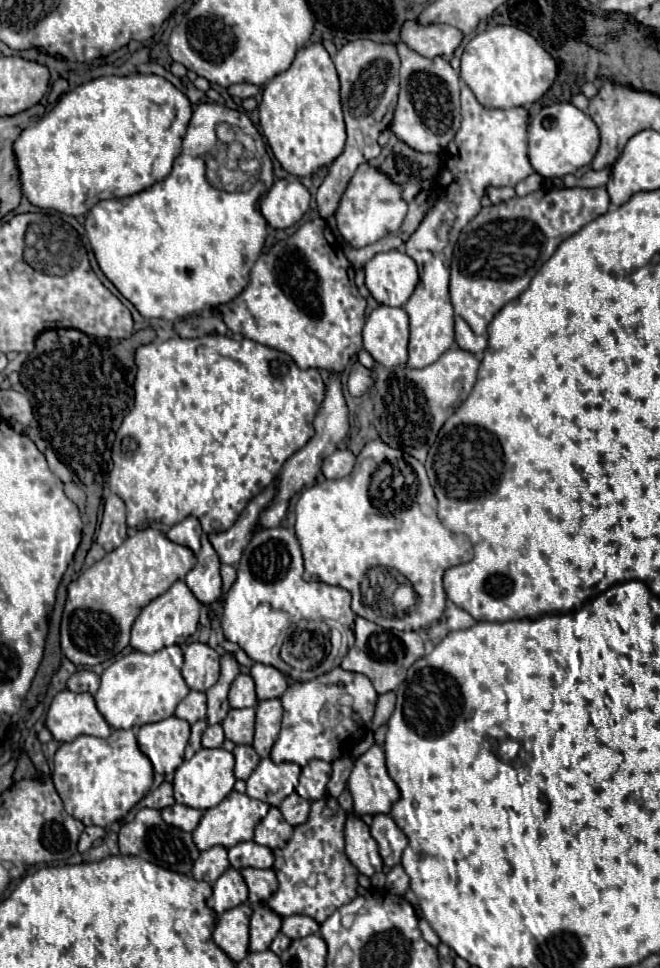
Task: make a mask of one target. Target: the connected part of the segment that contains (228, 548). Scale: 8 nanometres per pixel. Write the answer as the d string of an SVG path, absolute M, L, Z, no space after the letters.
M269 486L269 490L261 492L257 498L253 498L253 502L249 502L249 506L241 512L241 516L229 530L209 534L209 542L219 554L221 564L231 564L231 566L239 564L243 548L249 544L255 532L253 526L257 524L257 514L271 502L271 498L273 498L273 486Z

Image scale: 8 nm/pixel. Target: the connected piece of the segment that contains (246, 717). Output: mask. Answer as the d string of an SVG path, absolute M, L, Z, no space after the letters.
M231 708L227 718L223 720L225 738L235 744L251 744L253 742L253 724L255 724L255 708Z

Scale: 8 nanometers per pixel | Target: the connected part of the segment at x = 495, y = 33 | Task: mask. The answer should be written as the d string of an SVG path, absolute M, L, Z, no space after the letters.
M493 26L467 42L461 56L461 78L485 108L513 108L539 100L555 82L557 62L527 32L515 26Z

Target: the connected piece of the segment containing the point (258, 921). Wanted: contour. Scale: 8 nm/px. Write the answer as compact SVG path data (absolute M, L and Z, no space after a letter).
M265 904L253 906L249 950L251 952L267 950L271 946L273 938L277 936L277 932L281 930L281 922L283 922L283 918L279 914L275 914L269 906L265 906Z

